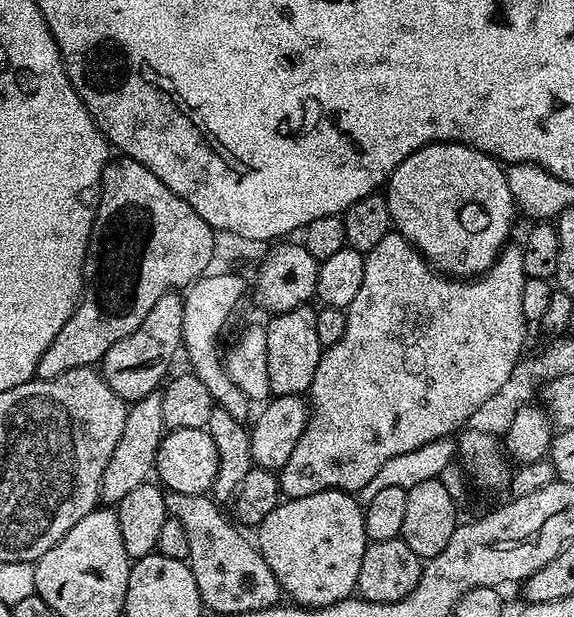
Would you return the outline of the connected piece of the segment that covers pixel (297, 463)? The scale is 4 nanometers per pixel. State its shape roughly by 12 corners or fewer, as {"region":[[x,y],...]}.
{"region":[[389,232],[318,360],[285,499],[455,435],[524,348],[523,245]]}

